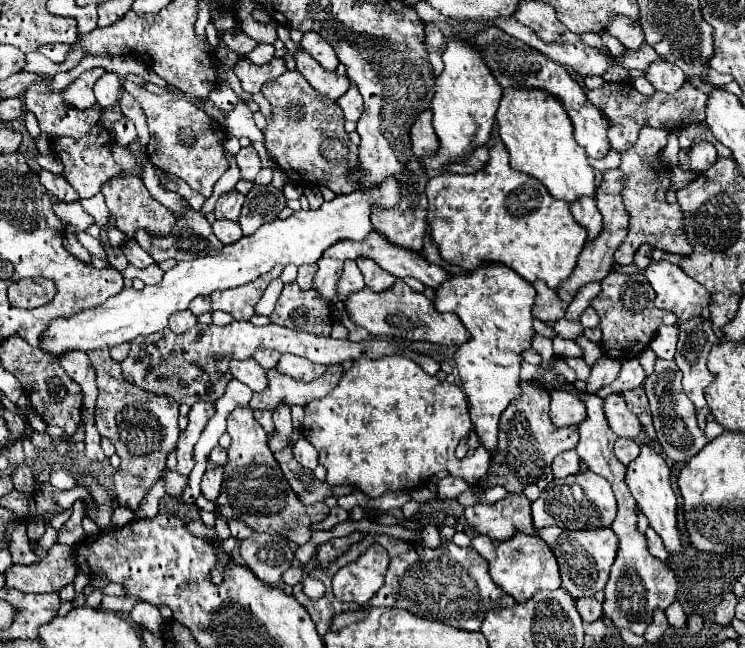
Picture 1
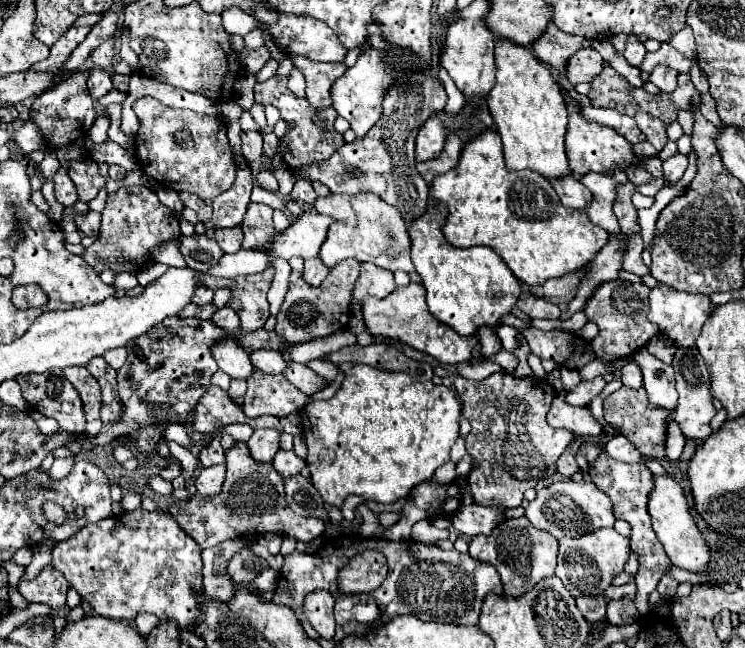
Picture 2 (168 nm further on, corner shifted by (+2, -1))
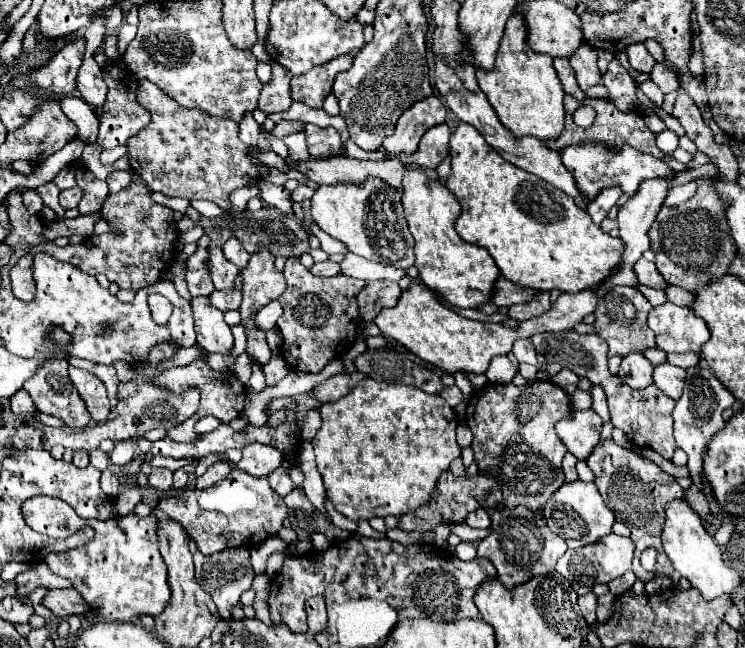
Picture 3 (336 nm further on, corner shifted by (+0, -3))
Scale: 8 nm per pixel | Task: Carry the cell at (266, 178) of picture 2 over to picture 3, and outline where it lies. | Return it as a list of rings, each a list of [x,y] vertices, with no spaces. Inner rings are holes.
[[[261,180],[259,182],[259,196],[263,202],[267,202],[269,206],[285,212],[285,214],[293,214],[293,206],[291,206],[291,198],[289,192],[283,186],[275,186],[271,182]]]

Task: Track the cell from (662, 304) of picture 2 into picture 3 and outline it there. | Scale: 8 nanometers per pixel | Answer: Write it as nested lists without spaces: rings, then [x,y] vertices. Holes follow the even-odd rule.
[[[665,302],[651,310],[649,328],[655,332],[657,348],[665,354],[673,352],[699,352],[701,346],[711,338],[707,324],[693,314],[687,306],[675,306]]]

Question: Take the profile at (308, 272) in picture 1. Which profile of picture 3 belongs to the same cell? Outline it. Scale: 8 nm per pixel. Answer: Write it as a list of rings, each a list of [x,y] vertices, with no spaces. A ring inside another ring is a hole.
[[[325,260],[325,262],[315,264],[315,266],[311,268],[311,274],[315,274],[315,276],[325,276],[325,278],[331,278],[331,276],[335,276],[335,274],[339,274],[339,272],[341,272],[339,264],[337,264],[337,262],[331,262],[331,260]]]

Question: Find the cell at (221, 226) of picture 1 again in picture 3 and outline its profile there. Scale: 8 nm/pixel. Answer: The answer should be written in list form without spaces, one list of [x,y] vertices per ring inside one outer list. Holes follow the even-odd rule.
[[[229,238],[229,240],[225,242],[223,254],[225,254],[225,258],[227,258],[229,262],[233,262],[233,264],[239,266],[239,268],[245,268],[247,262],[249,262],[249,258],[251,258],[251,256],[243,250],[243,246],[239,246],[239,242],[235,242],[235,238]]]

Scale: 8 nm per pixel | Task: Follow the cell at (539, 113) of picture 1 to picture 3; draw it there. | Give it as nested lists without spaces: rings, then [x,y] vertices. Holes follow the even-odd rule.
[[[513,14],[507,20],[505,34],[499,44],[495,66],[491,72],[477,68],[477,84],[487,94],[499,120],[515,136],[535,136],[539,140],[559,138],[563,132],[563,86],[555,74],[553,58],[537,54],[527,46],[527,24],[523,14]]]

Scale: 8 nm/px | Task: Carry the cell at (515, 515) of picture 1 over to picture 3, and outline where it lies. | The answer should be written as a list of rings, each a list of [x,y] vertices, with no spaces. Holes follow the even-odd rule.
[[[479,508],[467,516],[467,524],[471,528],[487,528],[487,510]]]

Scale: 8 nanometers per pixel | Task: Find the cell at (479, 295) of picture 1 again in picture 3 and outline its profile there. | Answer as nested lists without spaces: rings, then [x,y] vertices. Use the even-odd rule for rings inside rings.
[[[407,170],[403,174],[401,200],[409,230],[415,238],[415,268],[419,270],[419,278],[453,306],[477,308],[487,302],[487,298],[491,298],[491,282],[499,276],[499,268],[487,250],[467,244],[455,232],[461,206],[451,190],[439,180],[431,180],[423,170]]]

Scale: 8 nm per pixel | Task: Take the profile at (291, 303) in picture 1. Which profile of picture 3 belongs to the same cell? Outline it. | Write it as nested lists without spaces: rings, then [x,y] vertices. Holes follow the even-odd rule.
[[[289,258],[285,262],[287,290],[279,298],[283,308],[277,320],[277,330],[283,336],[281,354],[289,366],[297,372],[321,372],[327,362],[339,358],[347,346],[351,346],[361,330],[361,314],[357,304],[357,294],[363,290],[365,282],[337,274],[333,278],[317,278],[305,268],[299,258]]]

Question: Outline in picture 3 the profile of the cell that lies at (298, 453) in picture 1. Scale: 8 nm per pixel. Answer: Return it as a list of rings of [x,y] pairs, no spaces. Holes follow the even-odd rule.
[[[283,460],[283,464],[267,476],[269,486],[271,486],[279,496],[287,496],[287,494],[295,488],[293,482],[291,482],[291,478],[289,478],[289,474],[287,474],[287,468],[289,468],[289,466],[295,466],[295,464],[289,464],[289,462]]]

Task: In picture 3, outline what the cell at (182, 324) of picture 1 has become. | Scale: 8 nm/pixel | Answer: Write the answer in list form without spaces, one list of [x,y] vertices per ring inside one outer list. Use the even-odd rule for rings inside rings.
[[[231,288],[231,290],[215,290],[211,294],[211,304],[215,308],[219,308],[221,312],[227,312],[227,310],[239,310],[241,306],[241,290],[237,288]]]

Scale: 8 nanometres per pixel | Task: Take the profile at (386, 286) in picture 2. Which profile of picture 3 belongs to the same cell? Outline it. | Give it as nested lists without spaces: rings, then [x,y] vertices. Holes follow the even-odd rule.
[[[369,282],[363,292],[359,292],[359,308],[365,322],[373,320],[383,308],[393,308],[401,296],[401,288],[397,282]]]

